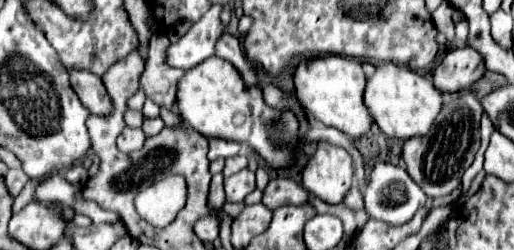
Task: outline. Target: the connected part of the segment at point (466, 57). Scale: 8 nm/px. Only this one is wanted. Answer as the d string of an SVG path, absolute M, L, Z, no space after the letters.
M456 47L446 53L434 71L434 85L442 93L464 91L486 73L482 55L472 47Z

